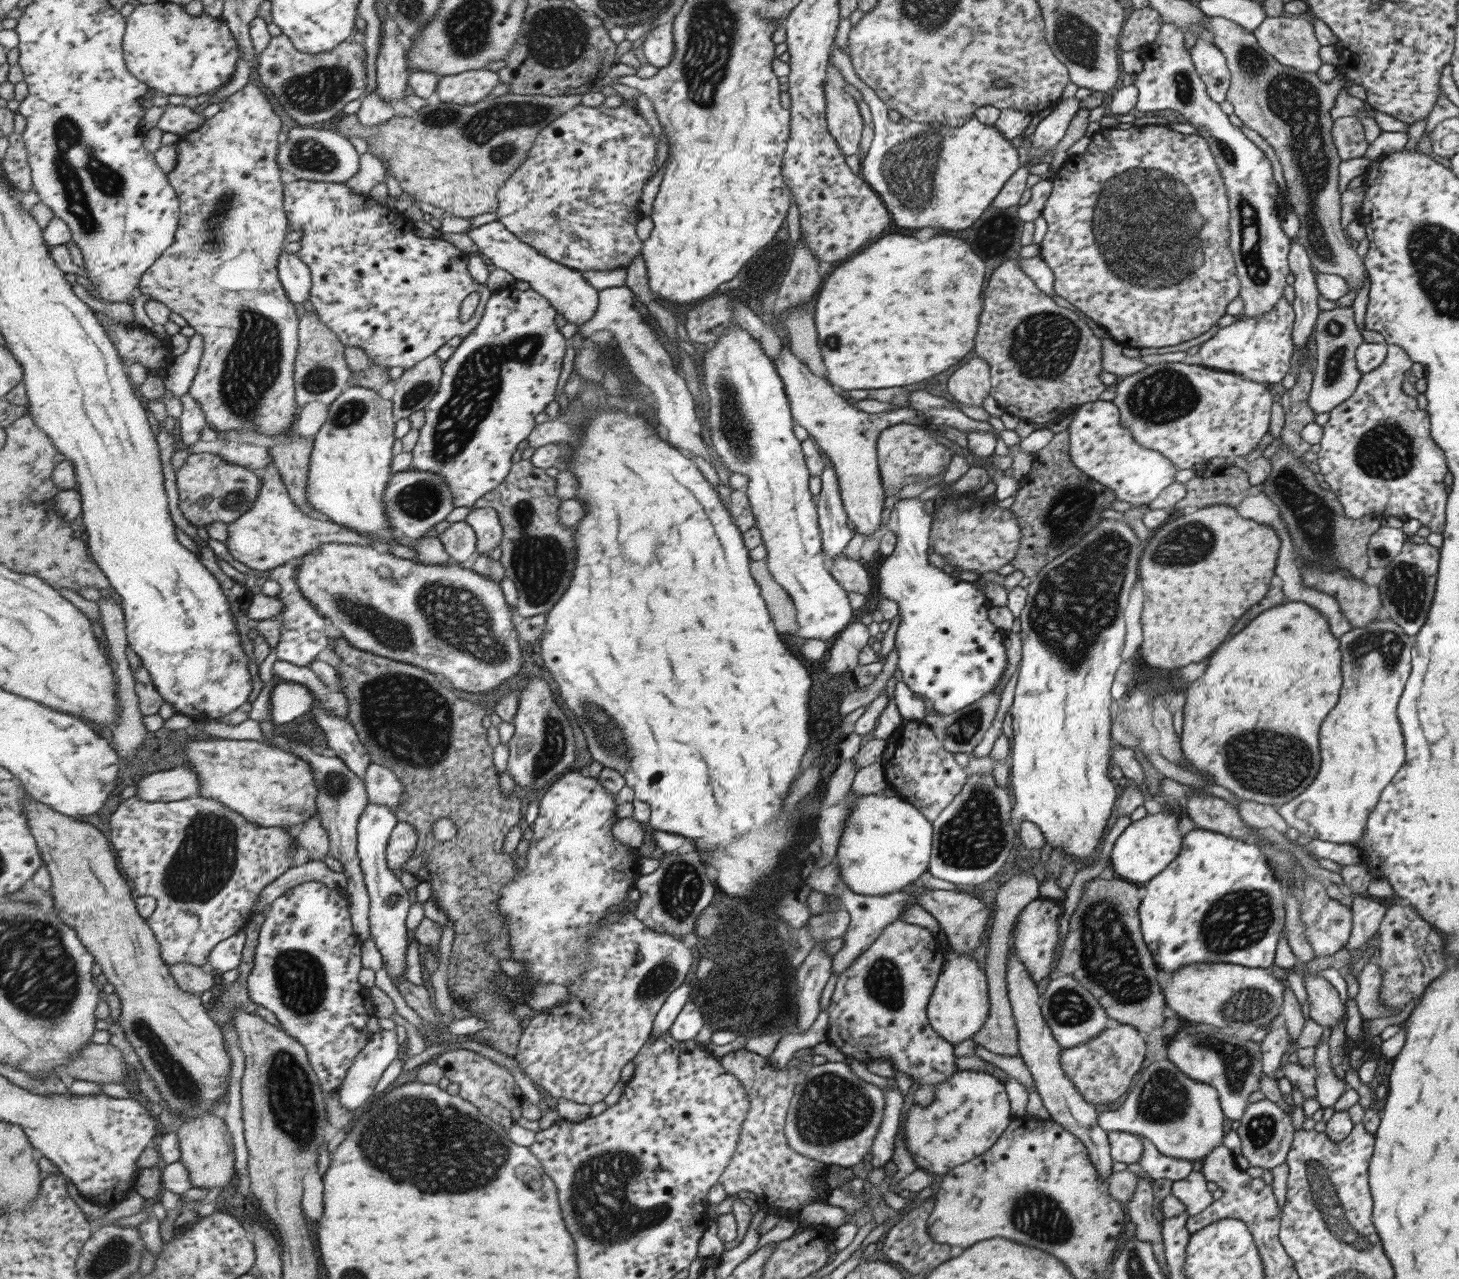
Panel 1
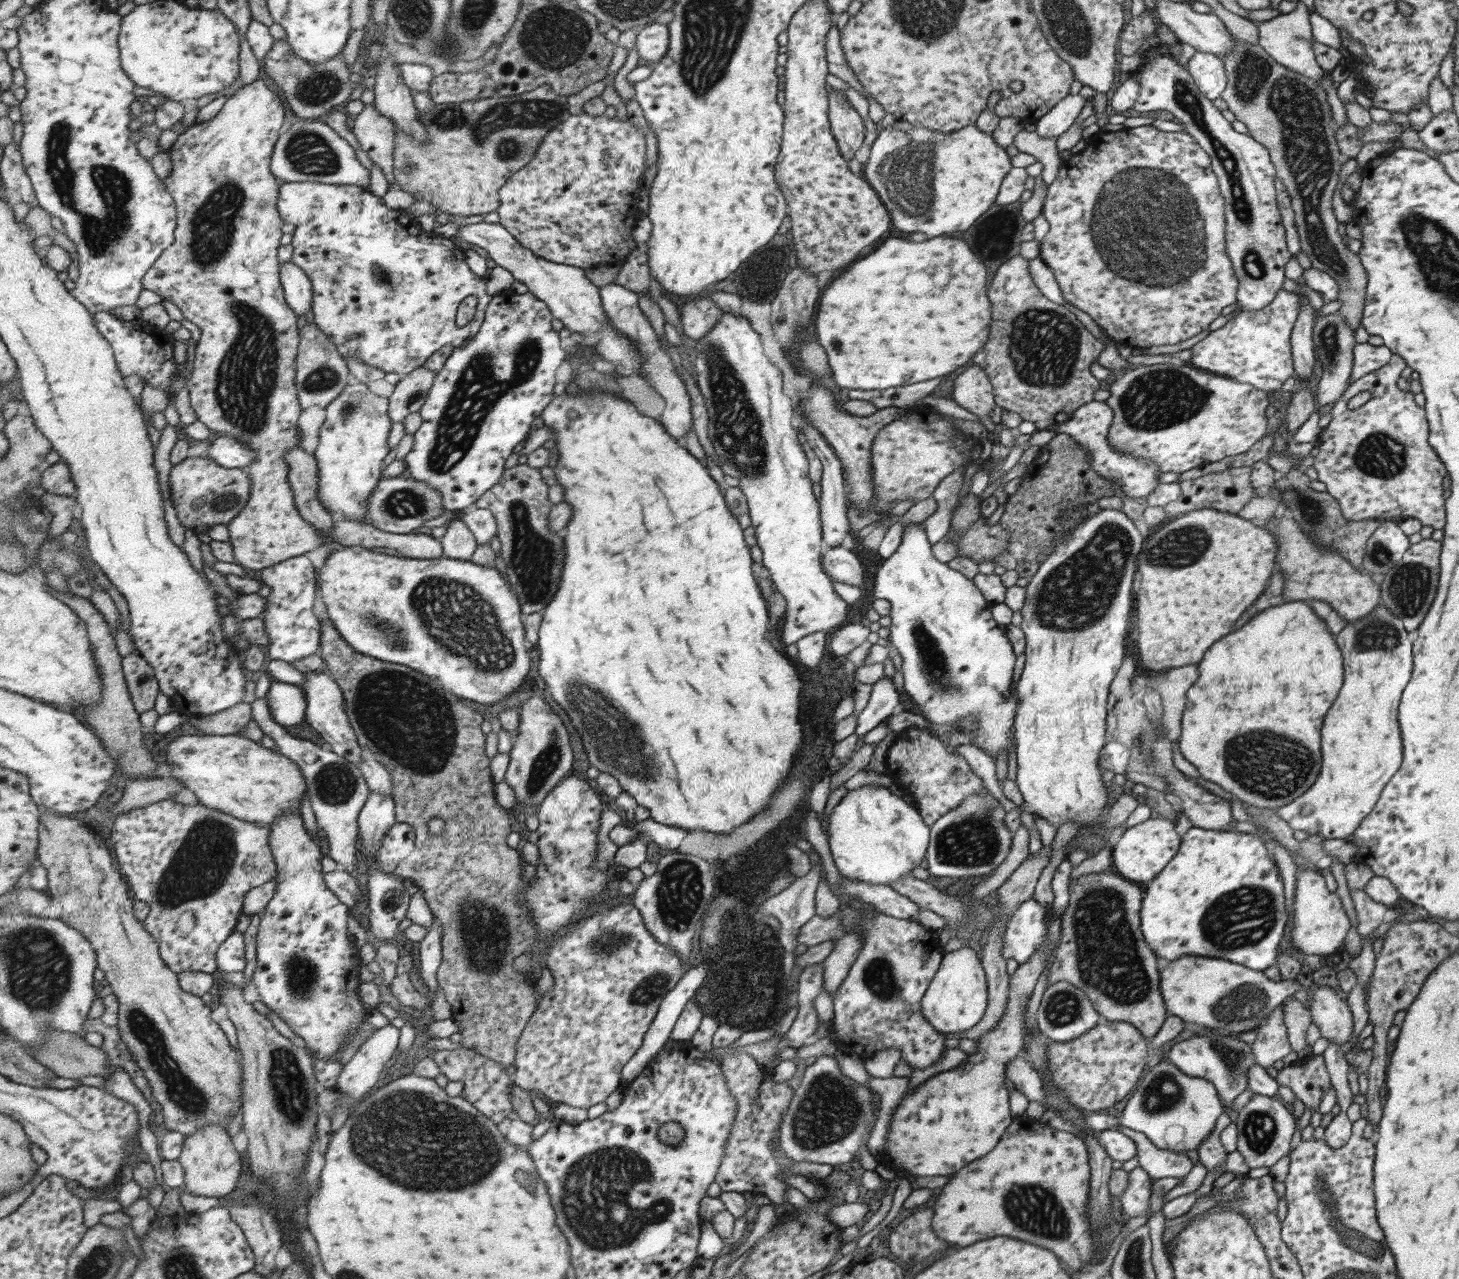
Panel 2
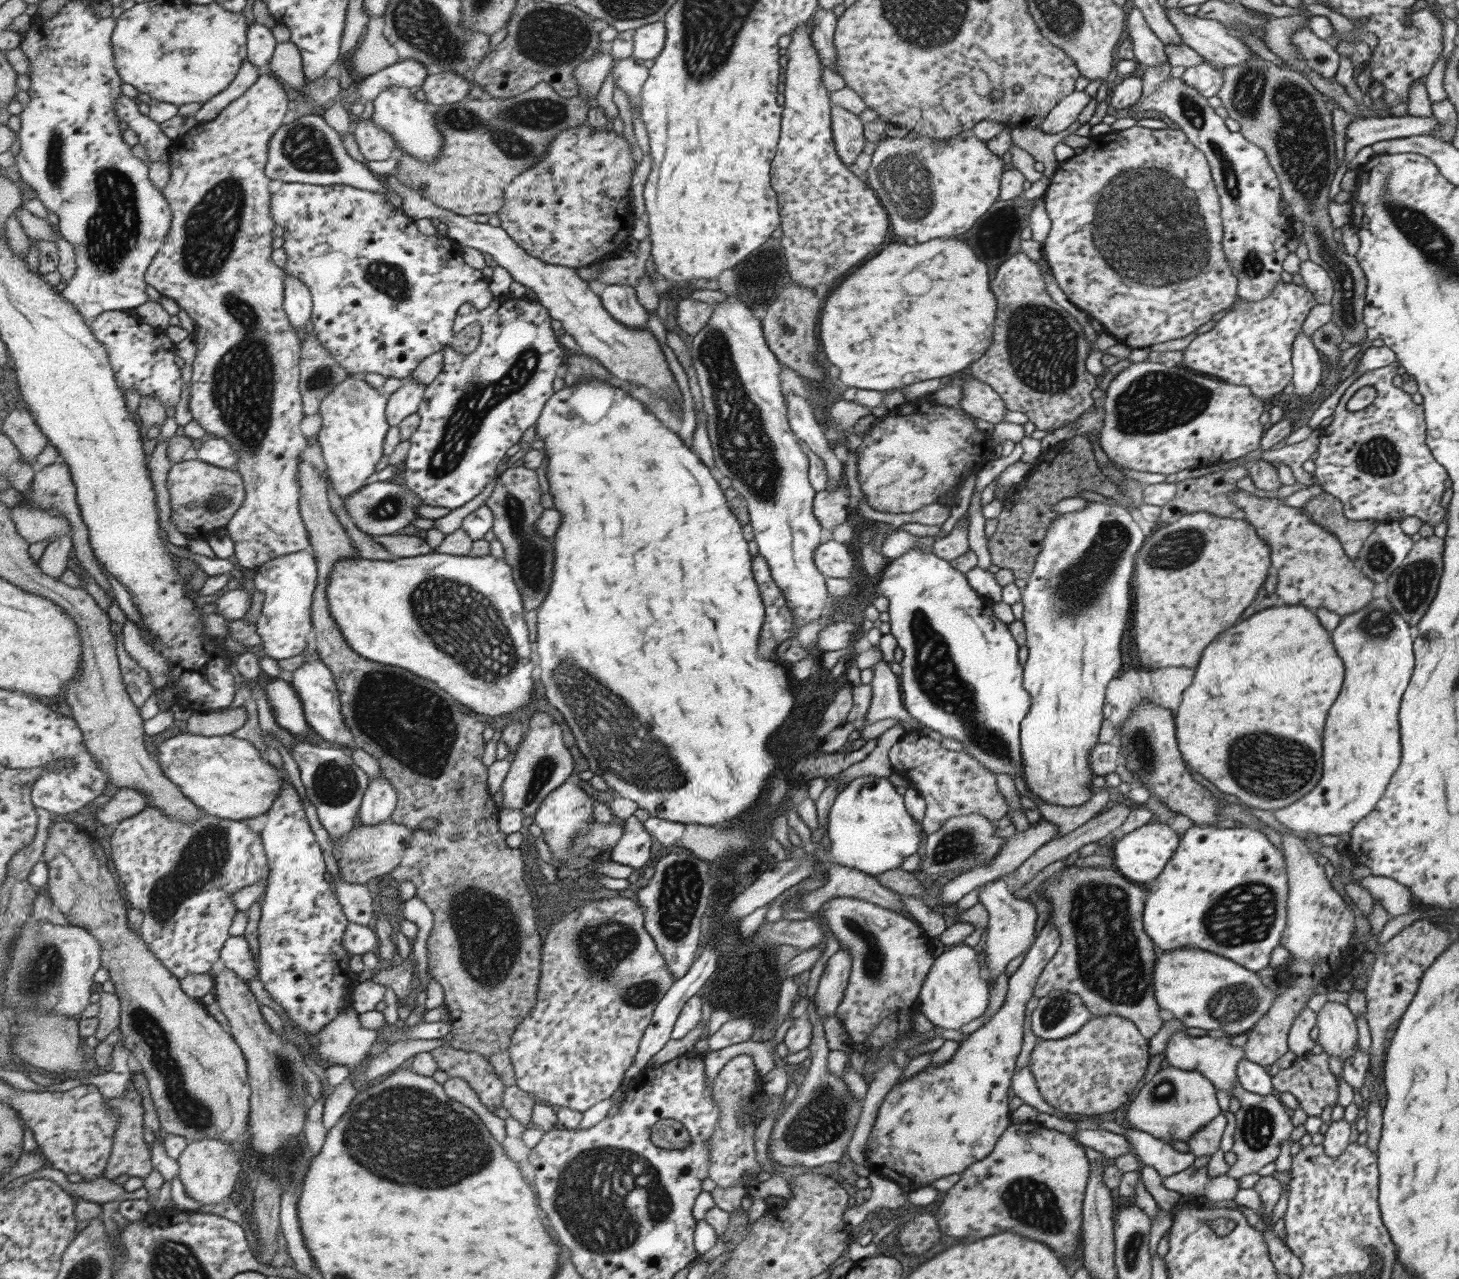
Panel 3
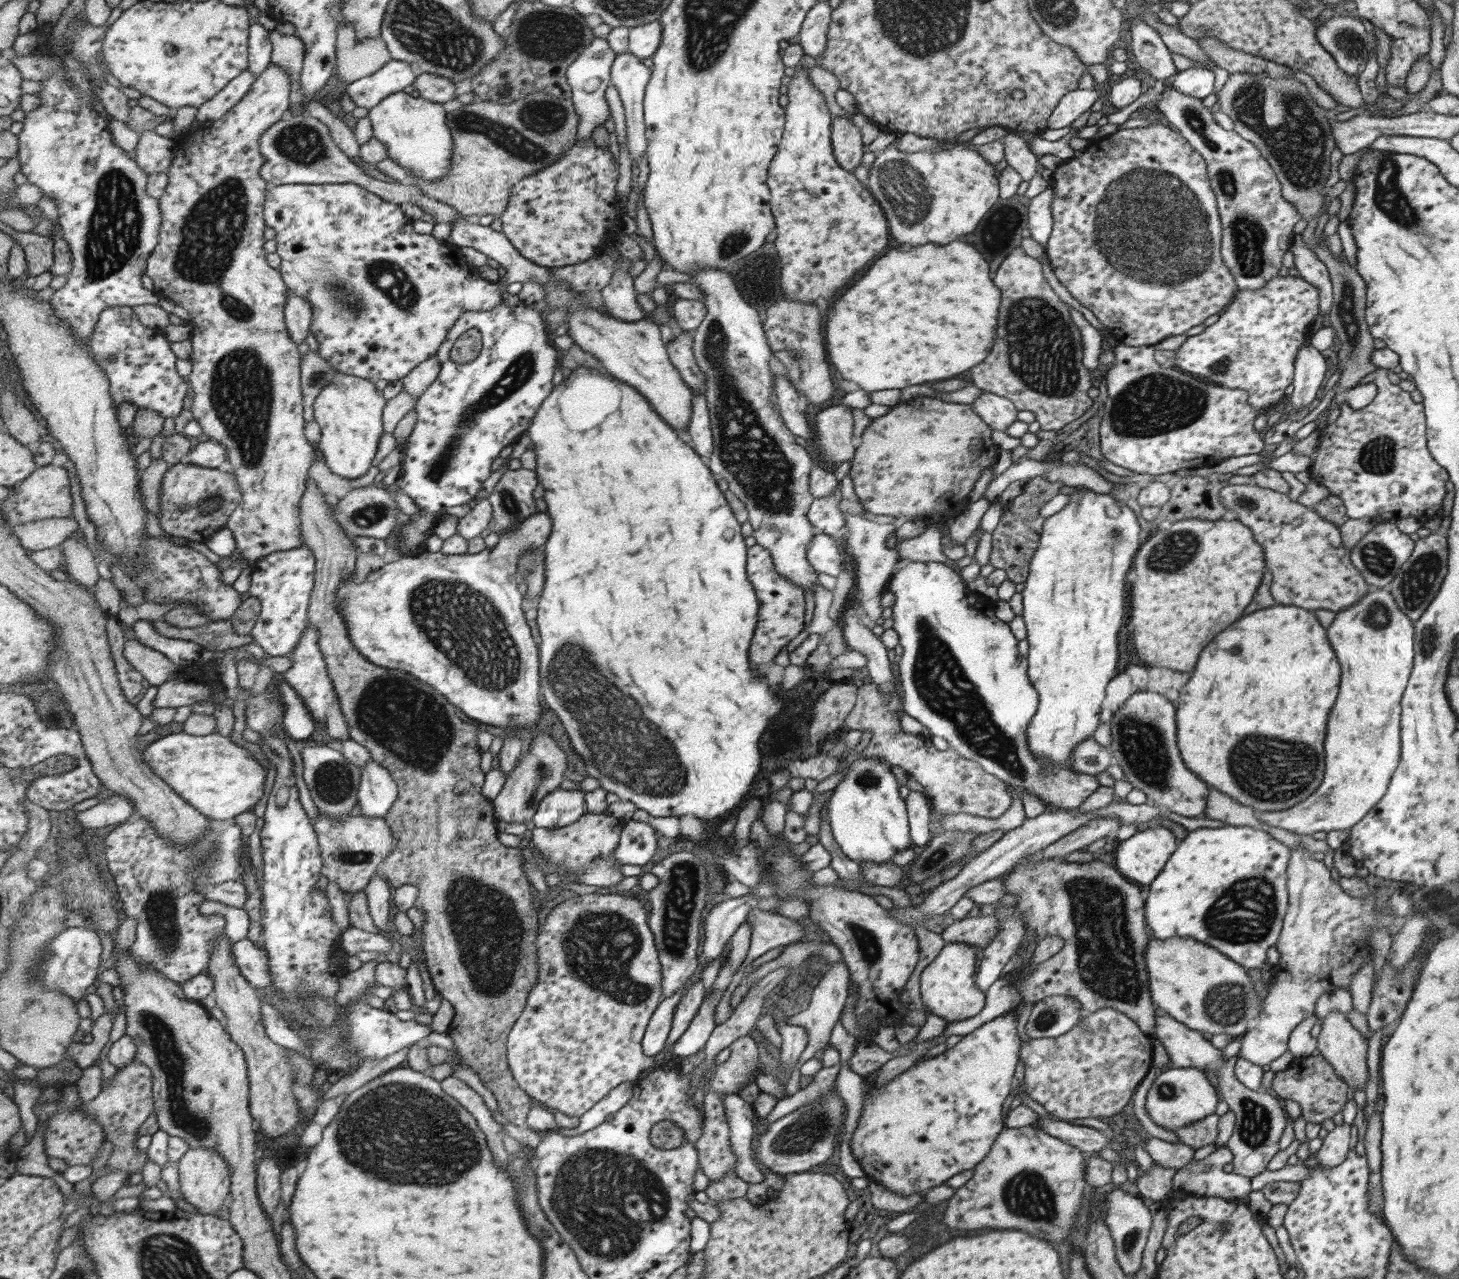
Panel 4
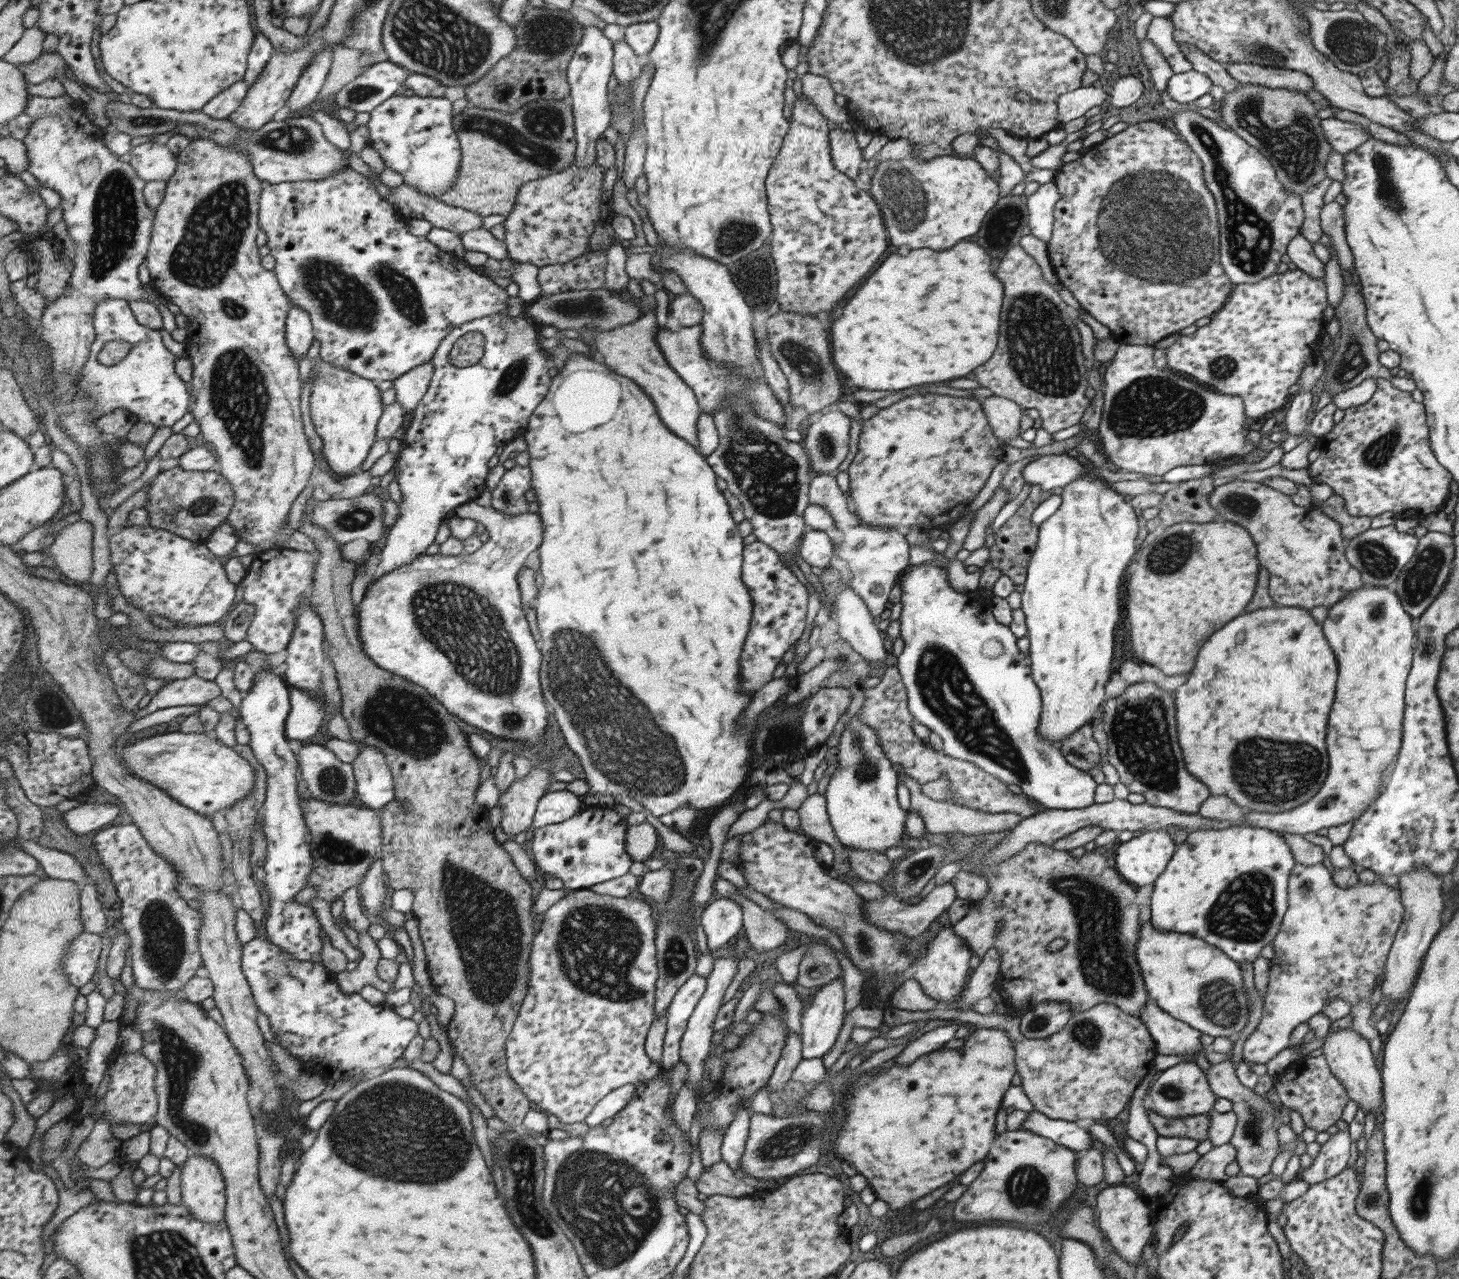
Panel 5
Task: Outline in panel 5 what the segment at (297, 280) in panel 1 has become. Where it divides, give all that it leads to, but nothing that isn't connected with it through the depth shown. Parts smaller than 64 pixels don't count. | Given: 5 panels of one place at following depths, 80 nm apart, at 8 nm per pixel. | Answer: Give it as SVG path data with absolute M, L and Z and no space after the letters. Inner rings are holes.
M292 305L286 322L286 339L296 360L307 356L311 344L315 342L314 324L311 315L299 307Z

